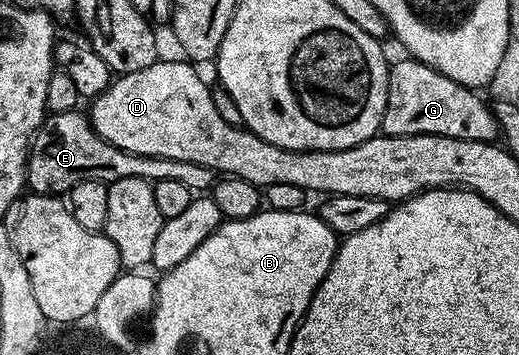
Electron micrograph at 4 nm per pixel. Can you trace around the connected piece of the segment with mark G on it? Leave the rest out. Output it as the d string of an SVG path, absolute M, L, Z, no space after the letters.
M402 59L396 64L394 61L387 74L387 105L382 135L441 134L449 138L489 141L500 135L492 105L486 104L476 89L461 86L453 82L453 78L445 78L445 74L433 70L433 66L425 66L420 60Z

